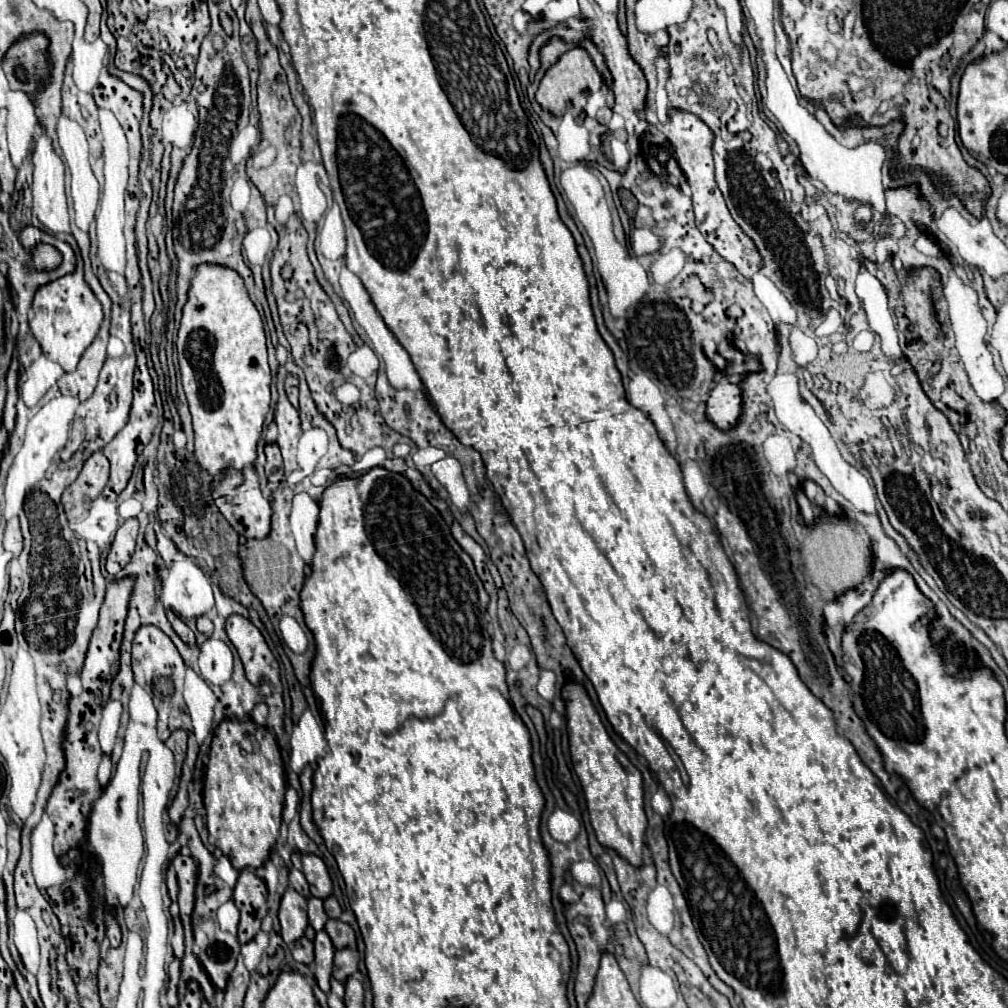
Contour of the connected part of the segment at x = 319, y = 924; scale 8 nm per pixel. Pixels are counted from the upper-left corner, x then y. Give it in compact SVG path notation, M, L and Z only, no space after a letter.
M317 897L309 899L309 911L307 911L307 915L309 915L309 923L311 923L311 927L315 931L323 929L325 921L327 921L327 915L323 911L323 901L321 899L317 899Z

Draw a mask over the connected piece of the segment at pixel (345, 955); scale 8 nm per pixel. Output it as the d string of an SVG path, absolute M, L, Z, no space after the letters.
M337 949L335 961L333 961L333 977L345 983L345 979L357 971L359 953L355 949Z

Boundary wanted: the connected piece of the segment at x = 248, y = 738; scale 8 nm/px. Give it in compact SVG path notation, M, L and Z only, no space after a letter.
M223 719L215 729L209 751L203 805L207 811L209 835L215 837L215 845L229 857L237 871L263 865L265 857L275 847L283 801L283 761L275 735L267 727L257 727L249 719Z

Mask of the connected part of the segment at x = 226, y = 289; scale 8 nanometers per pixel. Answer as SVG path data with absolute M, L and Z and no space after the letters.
M197 265L195 273L191 277L191 289L187 293L187 303L183 307L183 317L181 317L181 325L179 325L179 337L177 337L177 355L179 355L179 369L181 369L181 383L189 401L189 411L193 415L193 429L195 429L195 459L199 461L199 465L203 469L207 469L213 477L217 477L221 473L221 469L225 467L235 467L235 469L243 469L245 465L253 463L257 457L257 441L261 437L261 427L265 421L265 415L269 411L269 385L271 385L271 373L269 373L269 365L267 365L267 345L265 345L265 329L263 329L263 321L259 311L255 309L243 279L239 277L239 273L235 273L235 269L227 269L225 265Z

